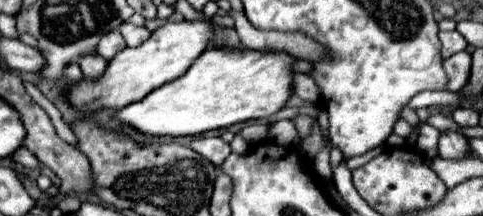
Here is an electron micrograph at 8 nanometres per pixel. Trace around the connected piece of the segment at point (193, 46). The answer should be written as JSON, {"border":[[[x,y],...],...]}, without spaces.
{"border":[[[193,20],[193,22],[165,22],[165,26],[157,28],[147,42],[135,48],[125,48],[117,54],[101,80],[83,80],[77,88],[71,90],[69,100],[73,106],[85,108],[87,112],[95,112],[99,108],[123,108],[131,102],[143,100],[149,92],[171,82],[185,74],[189,66],[211,46],[215,28],[211,20]]]}

